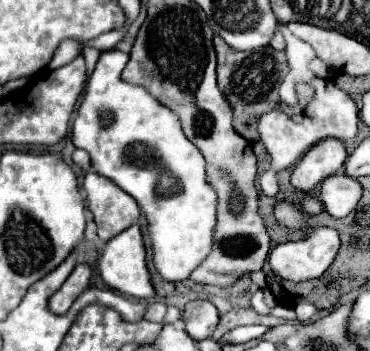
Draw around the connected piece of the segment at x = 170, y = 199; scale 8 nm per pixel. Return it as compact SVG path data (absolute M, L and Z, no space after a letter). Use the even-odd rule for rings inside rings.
M108 50L100 54L100 60L88 80L84 100L78 108L78 118L72 126L72 142L76 148L84 148L90 154L92 170L110 178L116 186L128 192L146 214L148 236L152 248L152 262L164 280L186 280L190 272L206 258L212 246L212 230L216 224L216 192L206 182L204 156L184 136L178 116L166 106L158 104L142 86L132 86L120 80L120 72L128 62L128 54L120 50ZM110 114L110 126L102 126L100 116Z

